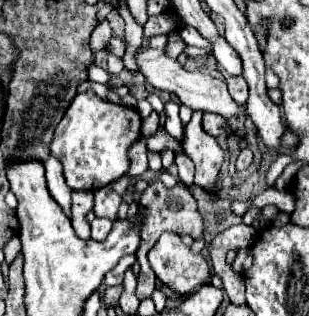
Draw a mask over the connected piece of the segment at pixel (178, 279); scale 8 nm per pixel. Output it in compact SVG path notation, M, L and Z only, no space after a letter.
M164 233L148 251L148 261L156 277L180 295L186 295L208 281L206 259L202 255L192 255L178 233Z

